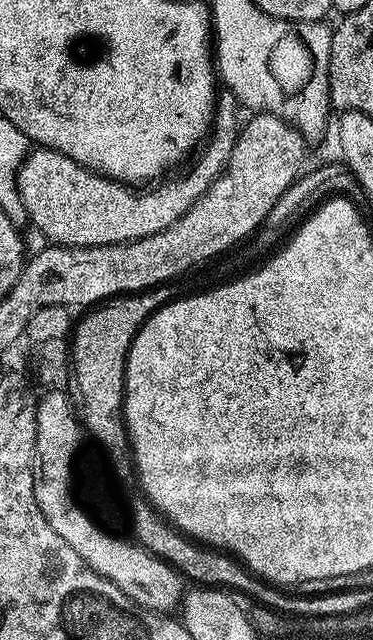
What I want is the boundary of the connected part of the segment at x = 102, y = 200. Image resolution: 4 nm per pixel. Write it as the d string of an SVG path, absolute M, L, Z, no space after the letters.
M226 93L223 99L221 96L216 103L212 130L201 148L202 156L191 165L190 171L175 179L163 178L149 189L135 189L107 175L99 175L51 147L35 146L18 167L18 192L29 226L34 226L46 241L59 247L103 247L113 243L131 243L167 231L184 212L192 209L192 205L226 170L238 140L238 111L240 107L233 94Z

